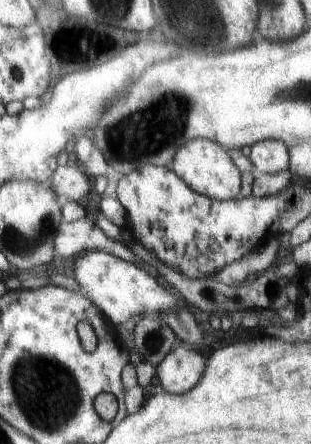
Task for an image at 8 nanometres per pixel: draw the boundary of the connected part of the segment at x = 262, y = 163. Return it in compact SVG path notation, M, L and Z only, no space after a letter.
M265 139L250 147L249 158L256 173L275 174L288 170L288 148L284 142Z

